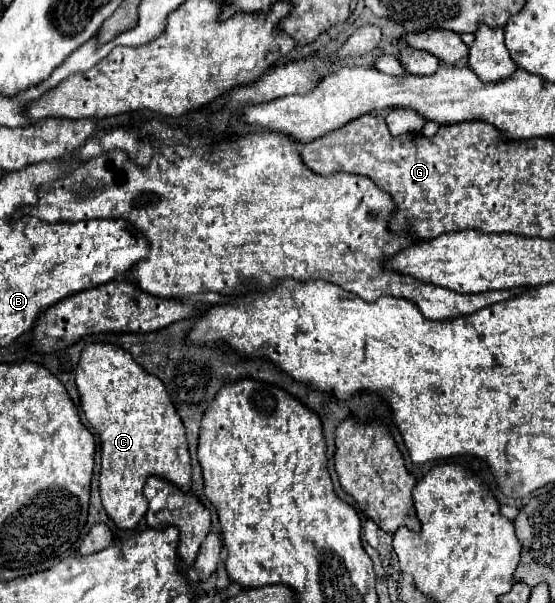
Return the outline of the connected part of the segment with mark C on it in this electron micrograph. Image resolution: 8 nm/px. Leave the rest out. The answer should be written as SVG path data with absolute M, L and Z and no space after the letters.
M99 342L87 344L79 358L75 382L77 382L79 400L85 418L93 424L93 428L99 432L101 438L101 486L99 488L101 488L103 508L117 528L135 530L147 512L143 486L149 476L165 478L175 486L179 486L183 492L191 490L191 464L189 464L189 450L185 440L185 426L165 386L161 386L161 380L153 378L151 374L145 374L145 370L141 370L125 350L113 344L99 344Z

